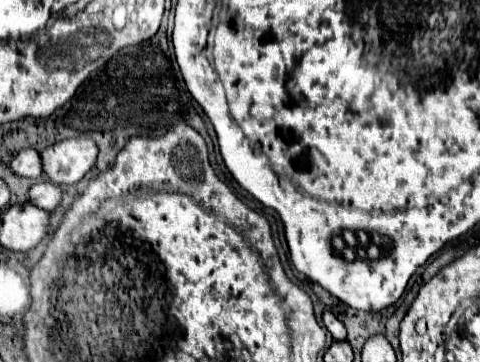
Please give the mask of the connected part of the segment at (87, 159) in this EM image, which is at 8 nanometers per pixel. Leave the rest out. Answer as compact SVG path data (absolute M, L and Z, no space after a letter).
M87 137L63 139L39 153L43 173L49 177L51 183L73 185L81 181L83 175L93 167L97 151L97 143Z

